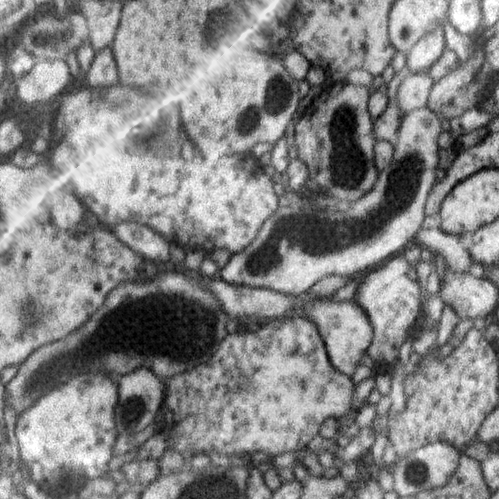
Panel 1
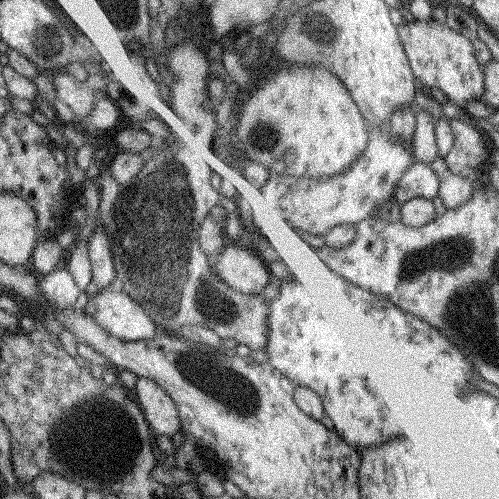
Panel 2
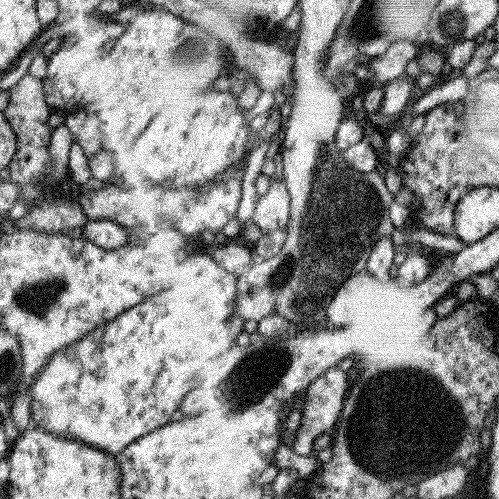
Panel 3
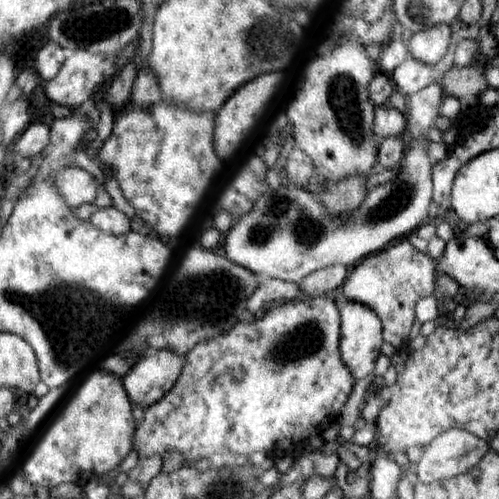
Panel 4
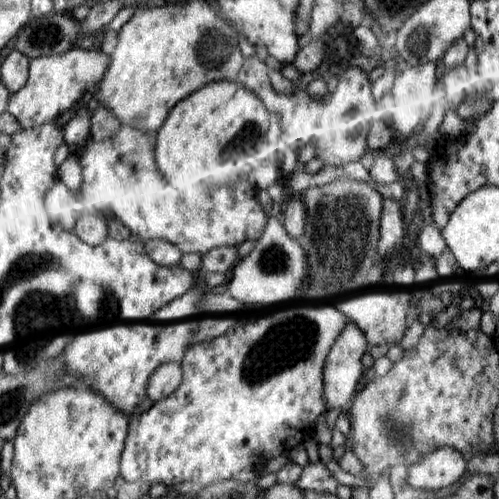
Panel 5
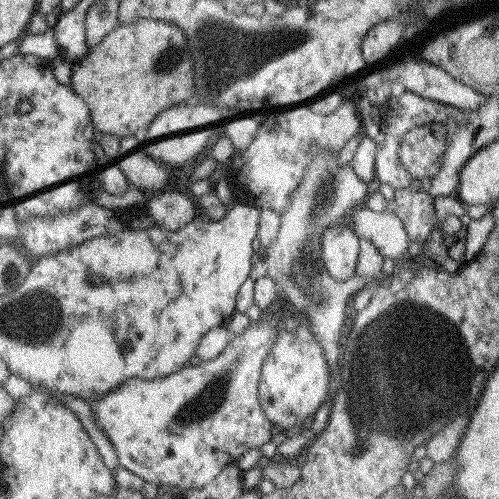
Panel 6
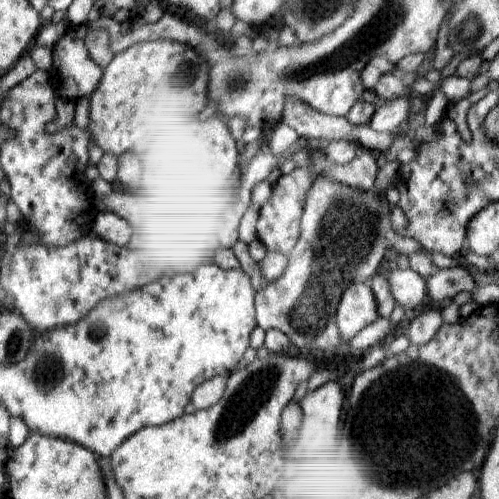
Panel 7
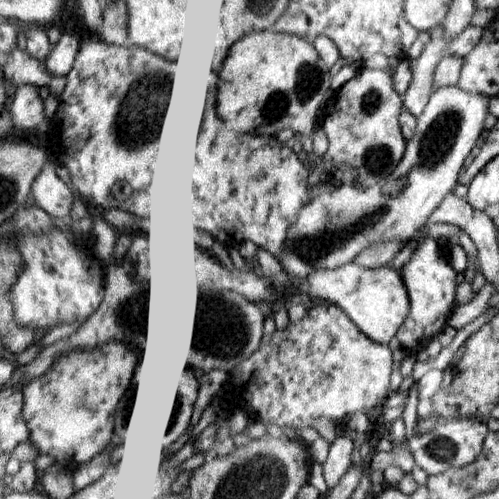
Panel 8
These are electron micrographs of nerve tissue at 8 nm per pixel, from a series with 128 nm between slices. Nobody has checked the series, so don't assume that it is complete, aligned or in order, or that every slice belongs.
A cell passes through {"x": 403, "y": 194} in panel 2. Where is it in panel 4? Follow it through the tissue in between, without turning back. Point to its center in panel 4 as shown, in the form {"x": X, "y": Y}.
{"x": 76, "y": 185}

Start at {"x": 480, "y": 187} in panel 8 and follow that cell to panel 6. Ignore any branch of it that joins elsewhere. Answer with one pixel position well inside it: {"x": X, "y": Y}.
{"x": 486, "y": 177}

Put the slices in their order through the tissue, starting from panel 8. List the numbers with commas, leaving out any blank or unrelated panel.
8, 1, 4, 5, 2, 3, 7, 6

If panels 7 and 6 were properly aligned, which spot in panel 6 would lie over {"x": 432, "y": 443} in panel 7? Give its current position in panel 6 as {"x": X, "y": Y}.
{"x": 423, "y": 391}

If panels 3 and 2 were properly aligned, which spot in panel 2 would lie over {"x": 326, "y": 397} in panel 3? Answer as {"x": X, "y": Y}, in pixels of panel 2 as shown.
{"x": 164, "y": 409}

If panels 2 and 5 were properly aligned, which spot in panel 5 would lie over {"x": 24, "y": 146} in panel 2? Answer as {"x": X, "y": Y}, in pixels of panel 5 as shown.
{"x": 469, "y": 147}

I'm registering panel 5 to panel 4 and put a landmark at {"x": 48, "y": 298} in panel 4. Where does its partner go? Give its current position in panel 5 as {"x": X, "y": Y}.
{"x": 19, "y": 311}

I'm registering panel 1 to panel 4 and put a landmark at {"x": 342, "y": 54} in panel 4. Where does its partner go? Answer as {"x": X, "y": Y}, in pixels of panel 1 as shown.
{"x": 351, "y": 82}

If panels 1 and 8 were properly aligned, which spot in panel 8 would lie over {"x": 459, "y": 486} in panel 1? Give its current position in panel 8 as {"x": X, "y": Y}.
{"x": 491, "y": 462}

